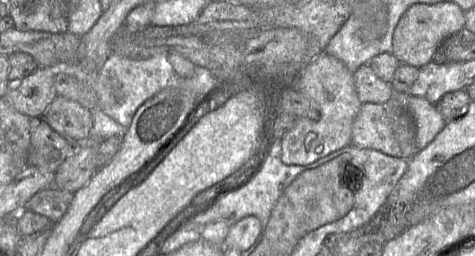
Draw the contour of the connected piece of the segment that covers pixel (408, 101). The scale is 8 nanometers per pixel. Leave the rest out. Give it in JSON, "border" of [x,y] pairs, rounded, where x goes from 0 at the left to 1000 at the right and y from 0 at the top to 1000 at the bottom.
{"border":[[[829,363],[821,391],[832,391],[863,441],[876,500],[878,590],[893,582],[939,484],[918,410],[891,379]]]}

